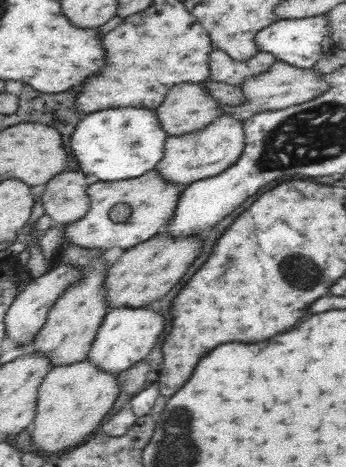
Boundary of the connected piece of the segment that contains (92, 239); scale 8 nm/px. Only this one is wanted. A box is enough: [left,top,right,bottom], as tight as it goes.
[64,169,187,251]

